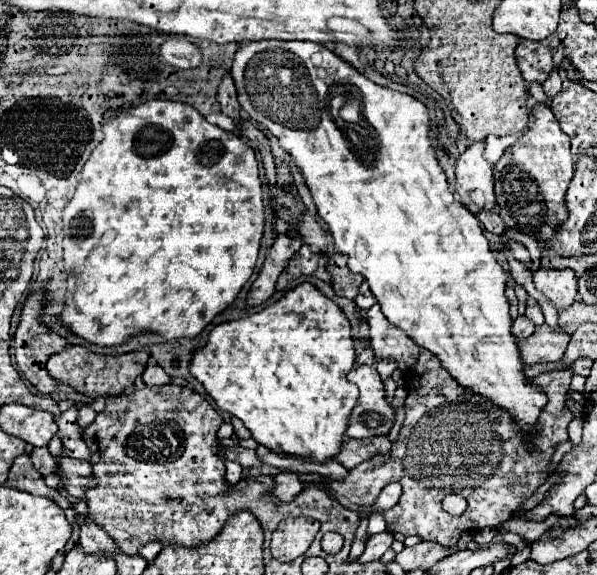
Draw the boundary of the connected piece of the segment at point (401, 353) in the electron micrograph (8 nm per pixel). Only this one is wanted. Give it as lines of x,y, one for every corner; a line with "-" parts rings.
375,304
365,312
365,318
371,326
371,348
375,352
377,360
393,360
402,371
408,371
417,364
417,358
421,354
421,346
417,346
409,336
393,326
385,314
381,312
381,306

